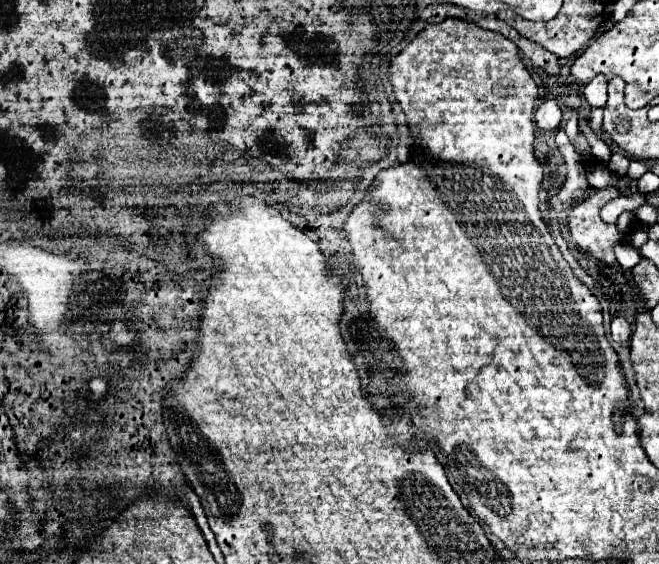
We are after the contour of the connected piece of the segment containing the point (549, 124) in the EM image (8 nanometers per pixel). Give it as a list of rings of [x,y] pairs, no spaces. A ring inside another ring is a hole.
[[[554,99],[542,101],[536,111],[536,125],[544,131],[554,131],[560,127],[560,121],[562,121],[562,109],[558,101]]]

